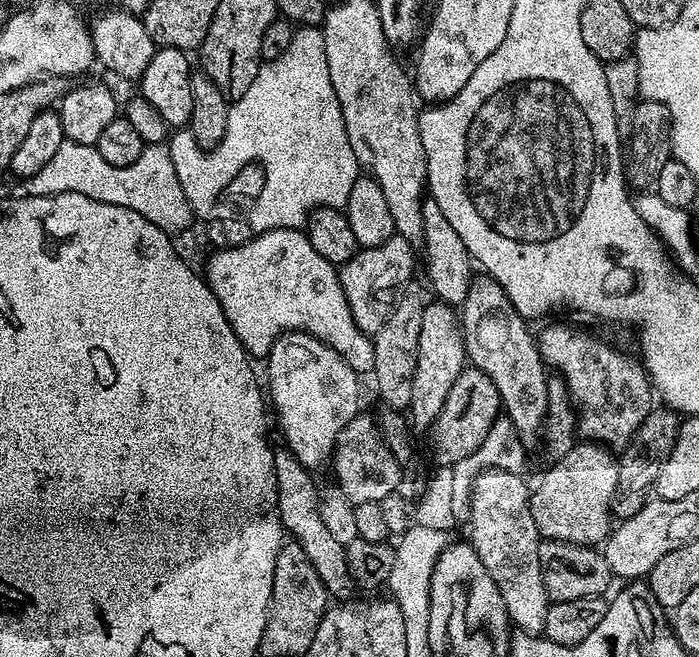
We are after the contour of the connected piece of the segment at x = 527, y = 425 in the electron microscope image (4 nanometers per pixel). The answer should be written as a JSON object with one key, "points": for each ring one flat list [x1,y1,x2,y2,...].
{"points":[[487,274,477,275,473,279,470,294,466,294,466,302,462,305,459,317,464,329,464,354,470,361,471,367,482,370,490,378,490,382,494,382,500,395,503,415,512,424,521,442,525,446,531,446,535,440,537,443,550,416,550,409,546,402,546,386,550,376,546,371,544,360,540,357,539,343,534,339,533,333,532,336,528,333,529,321,520,316,518,310,514,310,504,288,498,286,498,282]]}

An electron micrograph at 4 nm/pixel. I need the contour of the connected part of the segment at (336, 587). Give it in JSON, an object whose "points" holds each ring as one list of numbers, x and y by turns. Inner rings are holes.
{"points":[[283,446,275,447,272,457,274,458,276,485,279,492,280,523,283,524,285,531,305,550,306,556,318,570,329,597,351,597,348,595,354,592,354,585,352,576,348,573,346,546,337,542,322,520,320,508,322,496,321,493,318,494,316,482,312,478,313,473,298,462,298,458,294,457,290,449]]}

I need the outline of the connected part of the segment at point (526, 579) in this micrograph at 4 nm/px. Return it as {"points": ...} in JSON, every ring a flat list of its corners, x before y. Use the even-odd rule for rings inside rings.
{"points":[[490,469,483,471,473,482,472,512,466,523,466,529,472,537,472,548,482,558,482,566,486,566,486,574,494,578,494,586,502,594,502,602,508,611,509,621,516,624,521,633,540,634,546,626,546,614,548,613,549,599,546,594,546,586,542,582,542,566,538,566,538,546,541,542,541,534,538,526,534,526,534,514,532,513,532,501,530,499,530,484,523,480,524,476,515,472,503,472,502,469]]}

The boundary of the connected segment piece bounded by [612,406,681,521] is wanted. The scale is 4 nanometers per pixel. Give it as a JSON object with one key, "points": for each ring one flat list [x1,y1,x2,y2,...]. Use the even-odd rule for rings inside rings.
{"points":[[667,406,653,407,650,415,644,419,642,426,632,436,632,443,623,449,618,463,618,490,616,499,612,501,612,515,617,521,630,518,642,510,642,506,650,499,653,491,660,462,667,458,676,441,680,429,681,417],[624,456,624,457,623,457]]}

